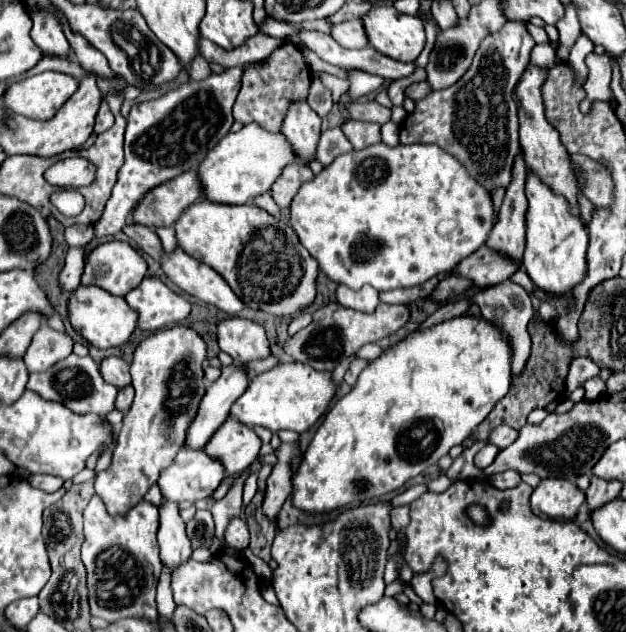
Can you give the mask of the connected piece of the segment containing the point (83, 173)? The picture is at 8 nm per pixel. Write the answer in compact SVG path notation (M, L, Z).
M66 158L64 162L56 162L52 168L44 172L44 178L52 186L60 188L82 188L94 182L96 166L86 158Z

